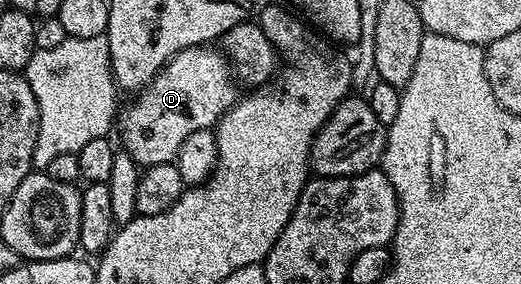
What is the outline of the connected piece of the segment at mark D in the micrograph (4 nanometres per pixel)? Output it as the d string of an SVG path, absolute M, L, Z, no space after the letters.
M216 46L188 47L175 53L172 59L157 72L157 76L132 96L133 103L127 104L126 107L124 104L120 108L119 118L115 123L116 130L118 132L121 130L120 146L141 169L174 162L183 141L187 141L191 133L216 128L217 122L237 102L239 92L233 84L233 75L235 76L234 68Z

